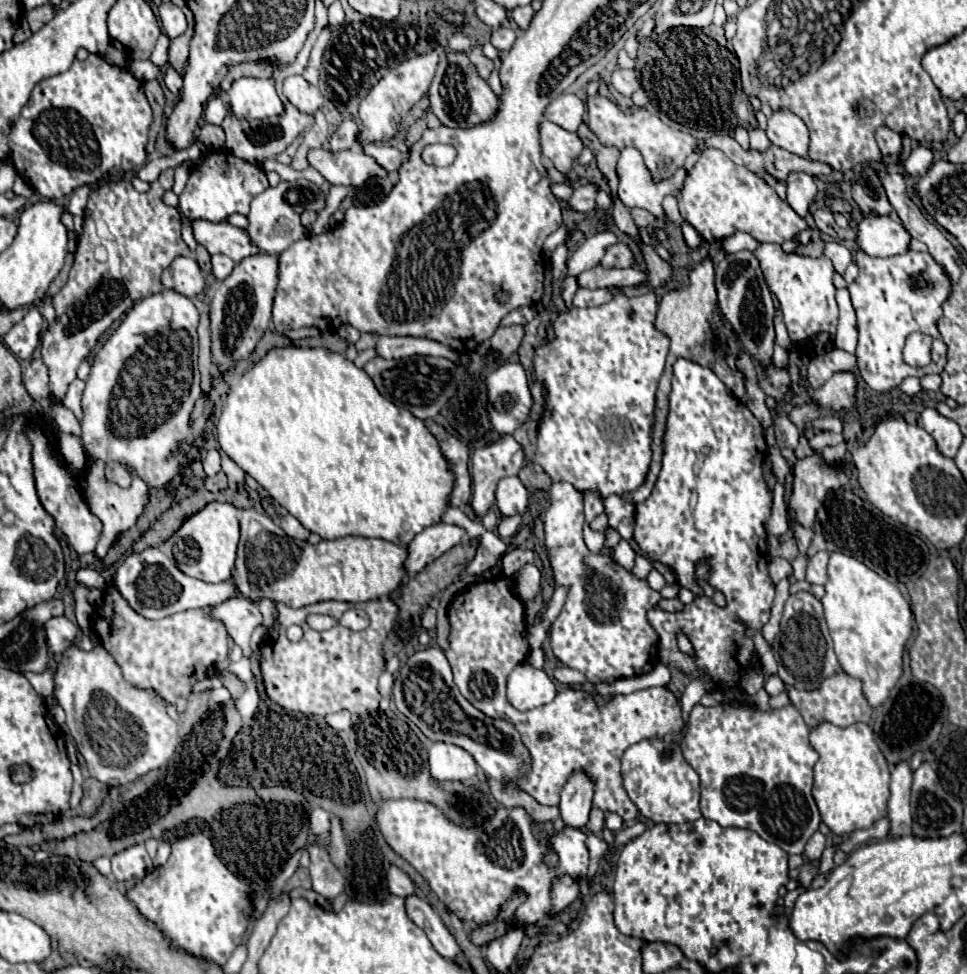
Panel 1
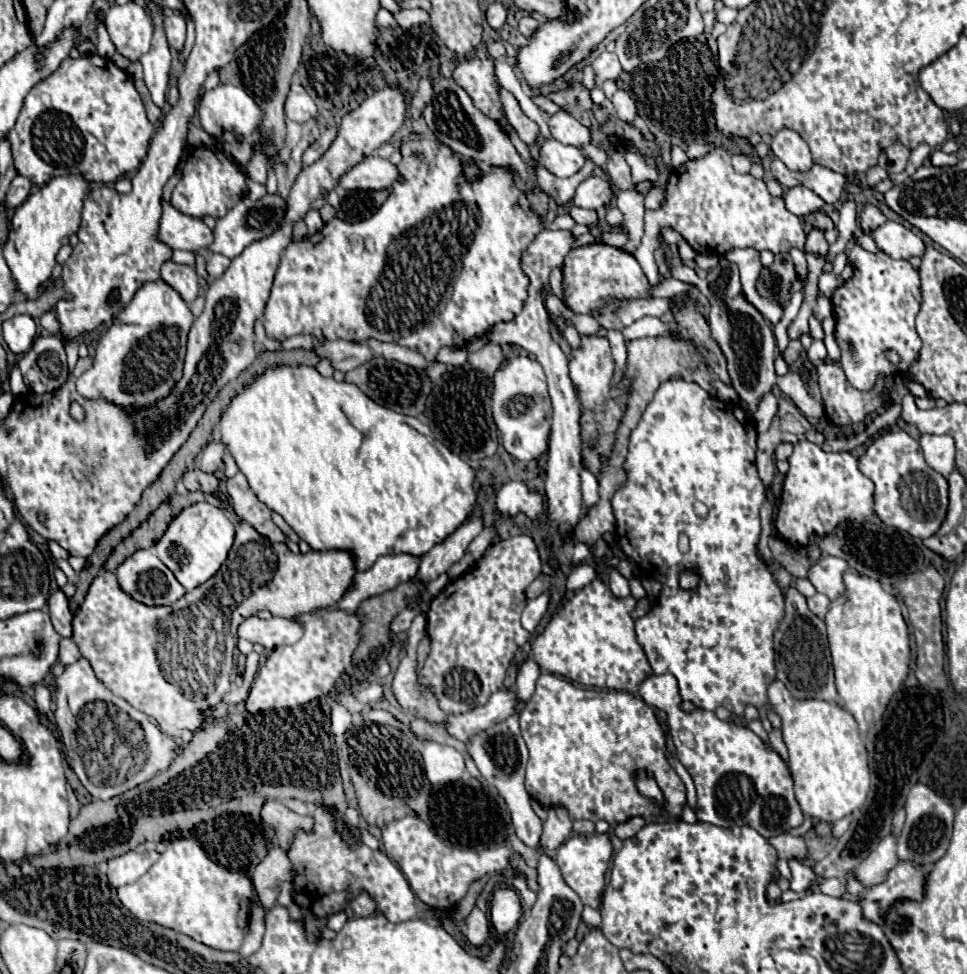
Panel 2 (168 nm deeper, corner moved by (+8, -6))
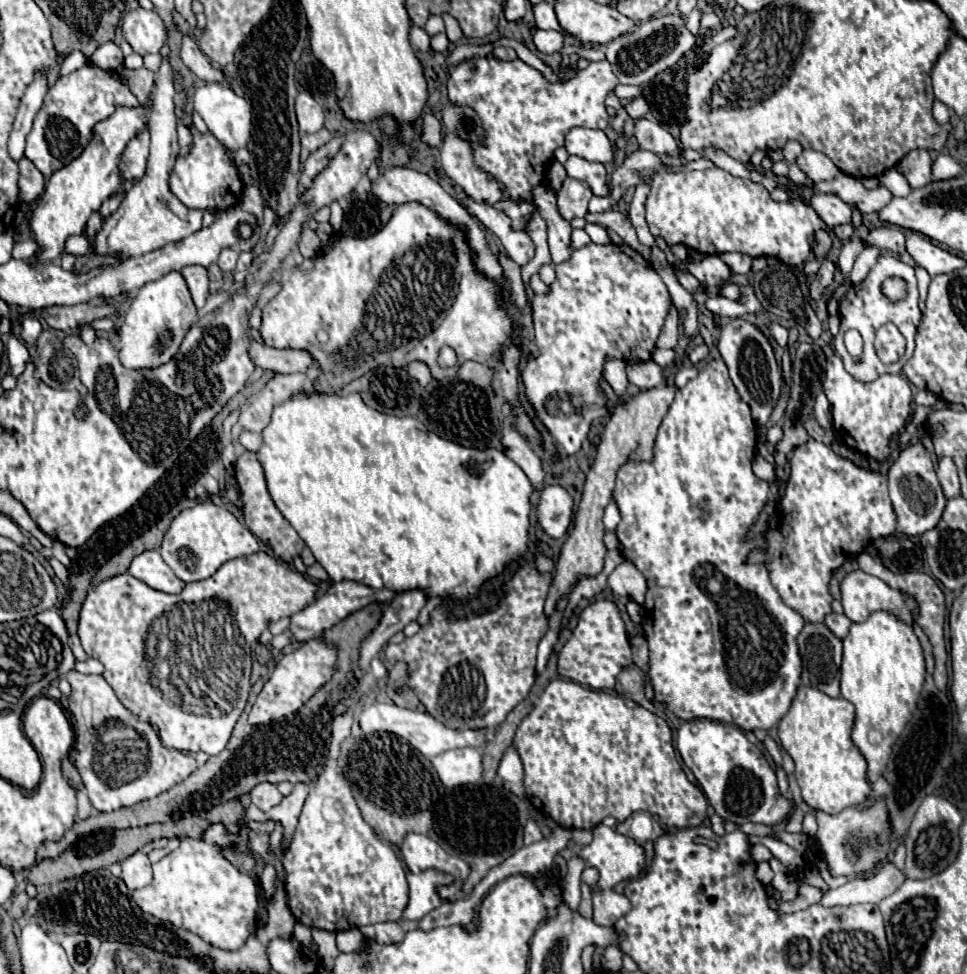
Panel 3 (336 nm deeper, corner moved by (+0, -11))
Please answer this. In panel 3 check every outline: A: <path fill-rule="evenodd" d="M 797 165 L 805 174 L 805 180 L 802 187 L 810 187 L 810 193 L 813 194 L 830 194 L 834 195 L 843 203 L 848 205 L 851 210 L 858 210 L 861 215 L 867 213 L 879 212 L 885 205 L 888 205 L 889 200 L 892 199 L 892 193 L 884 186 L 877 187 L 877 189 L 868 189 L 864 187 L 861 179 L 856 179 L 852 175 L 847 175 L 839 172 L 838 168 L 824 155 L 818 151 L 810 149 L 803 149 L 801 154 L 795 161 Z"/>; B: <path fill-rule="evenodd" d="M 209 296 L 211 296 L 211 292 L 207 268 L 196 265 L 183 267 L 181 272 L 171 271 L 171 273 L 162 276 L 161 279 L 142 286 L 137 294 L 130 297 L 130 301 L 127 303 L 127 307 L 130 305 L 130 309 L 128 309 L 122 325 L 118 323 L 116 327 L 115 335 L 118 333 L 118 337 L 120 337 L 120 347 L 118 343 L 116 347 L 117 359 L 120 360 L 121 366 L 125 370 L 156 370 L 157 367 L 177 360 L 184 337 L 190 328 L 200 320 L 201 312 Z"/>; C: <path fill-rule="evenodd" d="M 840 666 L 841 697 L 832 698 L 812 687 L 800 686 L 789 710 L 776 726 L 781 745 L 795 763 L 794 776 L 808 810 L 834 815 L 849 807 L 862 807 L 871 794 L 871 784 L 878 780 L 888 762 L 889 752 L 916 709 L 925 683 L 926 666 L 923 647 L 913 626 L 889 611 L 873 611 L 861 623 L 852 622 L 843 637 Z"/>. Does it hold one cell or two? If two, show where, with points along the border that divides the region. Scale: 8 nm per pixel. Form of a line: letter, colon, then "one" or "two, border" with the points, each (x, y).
A: two, border (839, 172), (831, 178), (821, 181), (805, 178)
B: two, border (181, 272), (193, 305), (200, 312)
C: two, border (841, 696), (854, 708), (855, 718), (850, 736), (867, 762), (867, 777), (871, 783)

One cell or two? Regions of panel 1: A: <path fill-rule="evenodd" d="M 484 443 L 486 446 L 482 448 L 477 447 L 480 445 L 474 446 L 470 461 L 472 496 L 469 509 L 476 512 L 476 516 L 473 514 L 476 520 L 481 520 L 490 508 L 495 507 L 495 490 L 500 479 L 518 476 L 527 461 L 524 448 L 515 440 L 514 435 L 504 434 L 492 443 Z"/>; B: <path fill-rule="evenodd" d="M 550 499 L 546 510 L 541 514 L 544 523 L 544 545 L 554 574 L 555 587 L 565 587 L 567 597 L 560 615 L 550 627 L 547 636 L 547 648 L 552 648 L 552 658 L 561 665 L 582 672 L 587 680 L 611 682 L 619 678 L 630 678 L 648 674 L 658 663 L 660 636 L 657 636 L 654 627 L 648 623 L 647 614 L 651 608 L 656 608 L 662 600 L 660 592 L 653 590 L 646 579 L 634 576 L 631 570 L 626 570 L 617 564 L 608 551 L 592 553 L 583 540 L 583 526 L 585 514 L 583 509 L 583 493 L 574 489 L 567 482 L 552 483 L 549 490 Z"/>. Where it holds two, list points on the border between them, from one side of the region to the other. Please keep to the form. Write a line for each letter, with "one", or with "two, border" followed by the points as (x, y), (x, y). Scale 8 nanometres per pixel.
A: one
B: one

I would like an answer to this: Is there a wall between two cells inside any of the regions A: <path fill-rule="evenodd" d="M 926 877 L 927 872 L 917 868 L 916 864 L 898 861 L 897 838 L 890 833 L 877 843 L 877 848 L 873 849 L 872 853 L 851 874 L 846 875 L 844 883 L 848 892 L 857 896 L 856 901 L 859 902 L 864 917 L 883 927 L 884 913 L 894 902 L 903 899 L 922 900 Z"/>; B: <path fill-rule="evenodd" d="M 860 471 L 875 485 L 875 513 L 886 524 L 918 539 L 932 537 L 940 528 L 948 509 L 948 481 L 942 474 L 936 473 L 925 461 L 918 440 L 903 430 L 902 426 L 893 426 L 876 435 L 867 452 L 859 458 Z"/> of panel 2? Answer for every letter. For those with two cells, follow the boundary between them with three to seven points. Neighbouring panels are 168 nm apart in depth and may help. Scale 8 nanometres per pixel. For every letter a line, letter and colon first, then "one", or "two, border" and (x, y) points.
A: two, border (898, 861), (887, 877), (876, 885), (865, 886), (855, 879), (851, 873)
B: one

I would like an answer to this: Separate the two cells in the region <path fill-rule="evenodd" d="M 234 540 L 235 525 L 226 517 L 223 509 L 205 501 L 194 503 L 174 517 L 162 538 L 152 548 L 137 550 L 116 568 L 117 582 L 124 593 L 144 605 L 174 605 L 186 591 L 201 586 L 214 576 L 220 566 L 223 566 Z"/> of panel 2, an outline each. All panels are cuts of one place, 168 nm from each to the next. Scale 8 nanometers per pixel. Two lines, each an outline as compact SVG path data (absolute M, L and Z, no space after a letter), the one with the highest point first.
M202 501L178 513L162 538L153 545L152 551L172 571L180 585L186 591L191 591L209 581L220 566L223 566L234 540L235 525L226 517L224 510Z
M152 548L140 549L134 552L132 556L126 558L126 560L116 568L115 574L120 589L144 605L174 605L186 592L184 586L180 585L180 582L178 582L174 574L172 574L172 571L155 556Z

